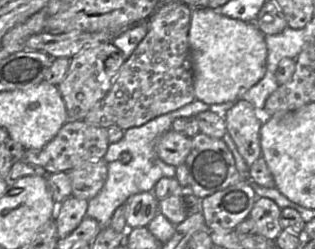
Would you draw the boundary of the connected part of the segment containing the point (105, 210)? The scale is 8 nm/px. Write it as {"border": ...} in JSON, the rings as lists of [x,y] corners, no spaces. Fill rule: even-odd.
{"border":[[[195,99],[190,104],[175,111],[158,116],[139,127],[133,127],[124,131],[123,138],[116,143],[109,143],[103,159],[108,163],[108,176],[100,192],[88,201],[86,217],[95,219],[100,229],[110,226],[115,210],[134,194],[152,192],[155,184],[163,177],[175,177],[176,167],[167,165],[157,155],[155,143],[157,139],[169,131],[172,123],[177,118],[189,118],[201,112],[211,110],[216,112],[217,105],[208,105]],[[122,153],[131,155],[131,161],[127,164],[119,160]]]}

